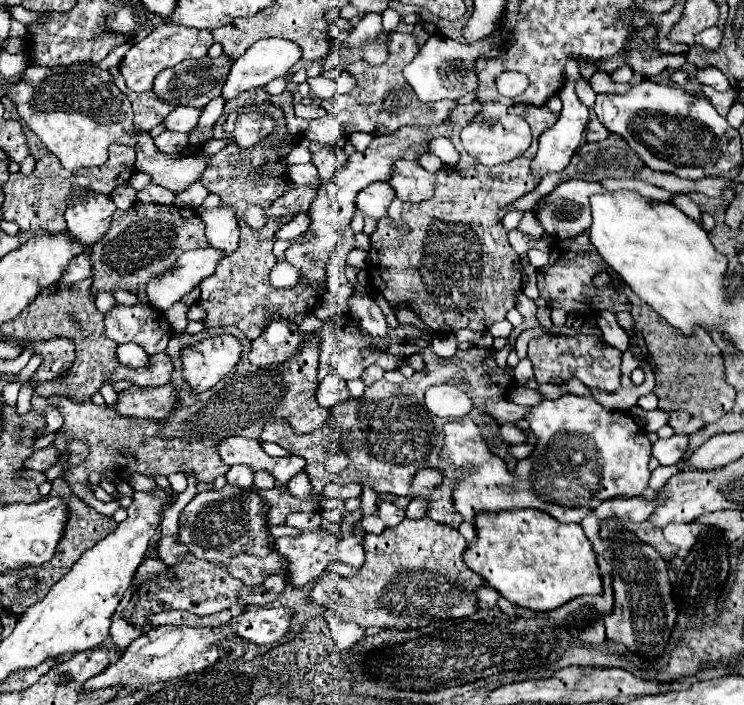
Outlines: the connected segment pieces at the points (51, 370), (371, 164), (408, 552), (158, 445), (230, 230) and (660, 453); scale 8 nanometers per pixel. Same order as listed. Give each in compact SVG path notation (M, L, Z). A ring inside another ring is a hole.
M50 339L40 343L30 343L30 349L44 357L40 369L34 375L36 381L56 381L62 375L66 377L76 359L76 347L68 339Z
M444 121L444 123L434 125L434 127L404 125L398 131L394 131L392 135L374 137L372 143L366 147L366 151L354 153L348 159L348 165L340 173L336 173L332 181L324 183L318 189L316 199L310 205L312 223L308 227L308 233L314 235L312 241L294 243L286 251L286 261L290 261L294 267L298 267L302 271L302 275L304 275L302 285L316 285L314 281L326 281L326 263L330 259L330 253L338 245L338 241L342 241L344 227L348 227L350 221L352 221L352 215L356 211L356 195L358 195L358 191L368 187L368 183L388 181L394 161L398 161L398 159L418 161L424 153L430 153L430 141L438 139L438 137L444 137L444 139L452 141L452 123Z
M424 517L420 521L404 519L396 527L384 529L380 535L366 535L364 539L366 547L366 563L354 577L334 577L334 573L324 573L312 587L308 599L314 605L320 605L324 609L336 611L344 621L354 621L362 629L378 627L378 629L418 629L422 625L428 625L432 619L468 619L478 611L478 599L474 595L476 589L484 585L484 577L476 571L468 569L462 561L462 551L466 547L464 537L444 525L436 523L430 517ZM442 609L450 609L448 615L444 615Z
M213 327L204 330L204 333L188 335L180 333L171 337L165 350L170 355L174 371L171 384L180 389L176 411L172 413L172 419L166 423L152 421L152 419L136 419L136 417L122 417L116 411L110 411L106 407L98 407L92 401L72 401L64 395L54 395L52 399L34 395L32 397L32 409L36 413L44 413L50 403L56 403L64 415L64 427L60 429L60 435L52 443L62 451L63 456L52 469L48 469L44 475L48 479L56 479L62 475L66 465L66 447L70 439L82 439L88 443L88 459L80 463L78 467L72 467L66 471L64 479L74 483L88 483L90 471L108 471L108 479L124 479L124 473L144 473L144 475L164 475L176 471L194 471L198 481L212 483L218 475L224 475L228 471L228 465L222 463L222 459L216 455L216 443L224 439L224 435L242 435L242 437L254 437L258 439L262 427L270 419L286 419L294 431L298 433L312 433L316 429L322 429L326 423L326 417L330 417L330 411L320 407L314 399L314 393L318 389L316 381L316 347L308 347L308 343L302 343L300 359L292 359L292 363L280 363L280 367L254 367L247 359L250 352L251 341L243 335L238 339L243 347L240 363L236 365L236 371L232 375L232 385L226 385L226 377L214 385L212 389L204 393L194 394L182 375L182 364L179 359L181 351L190 345L204 341L212 336L225 334L230 331L236 335L235 327Z
M218 205L214 209L196 209L206 225L206 237L210 247L220 249L224 255L232 255L238 249L238 219L232 207Z
M672 435L670 439L658 439L652 445L652 457L660 461L660 465L676 465L688 445L688 435Z

